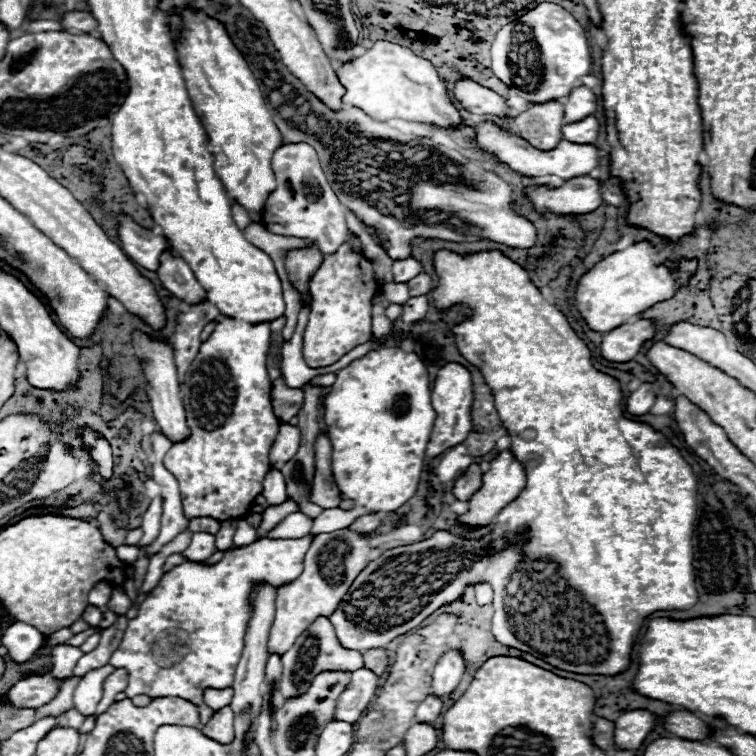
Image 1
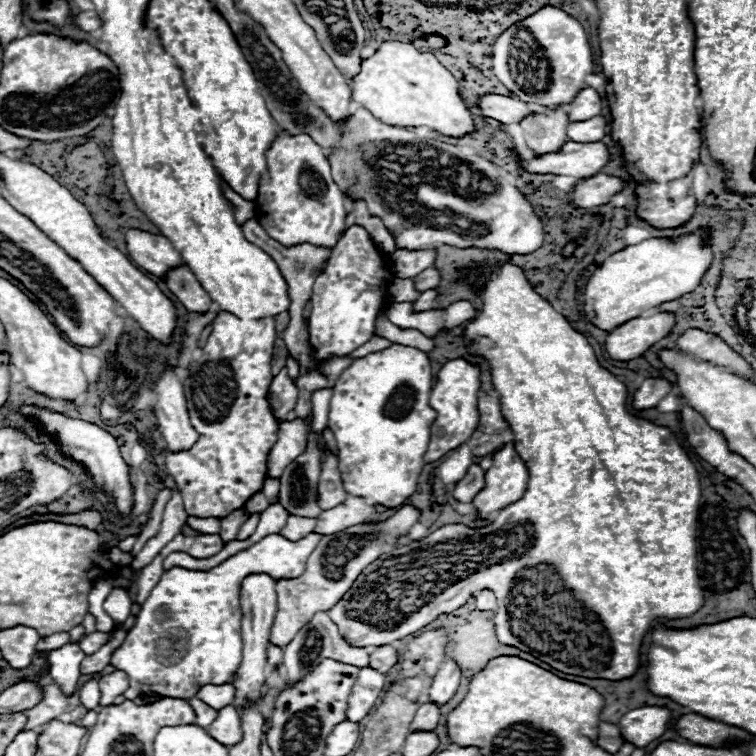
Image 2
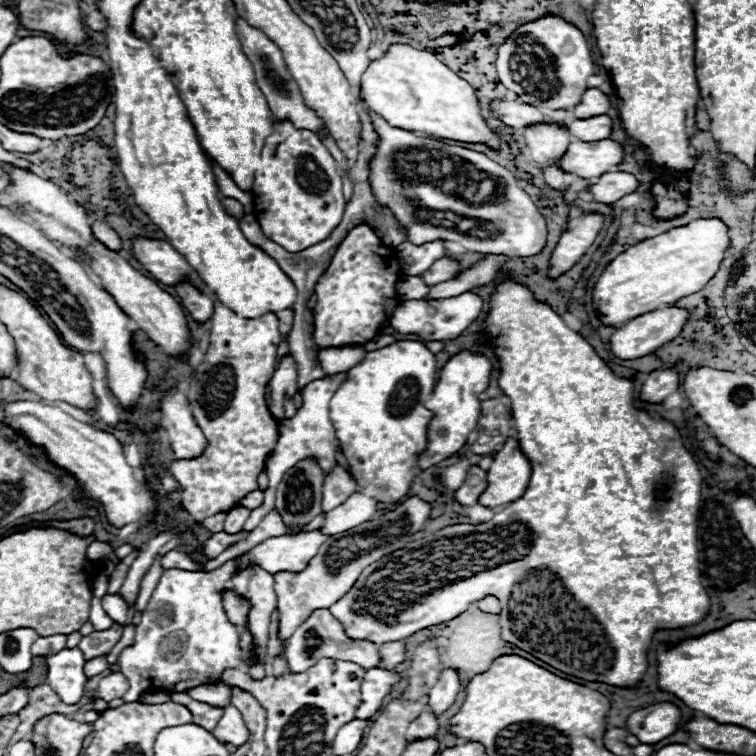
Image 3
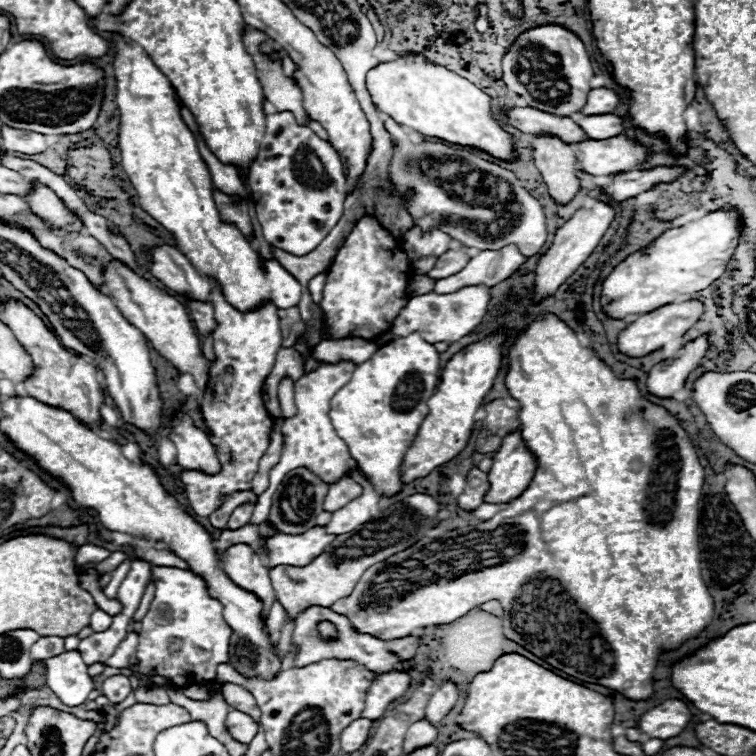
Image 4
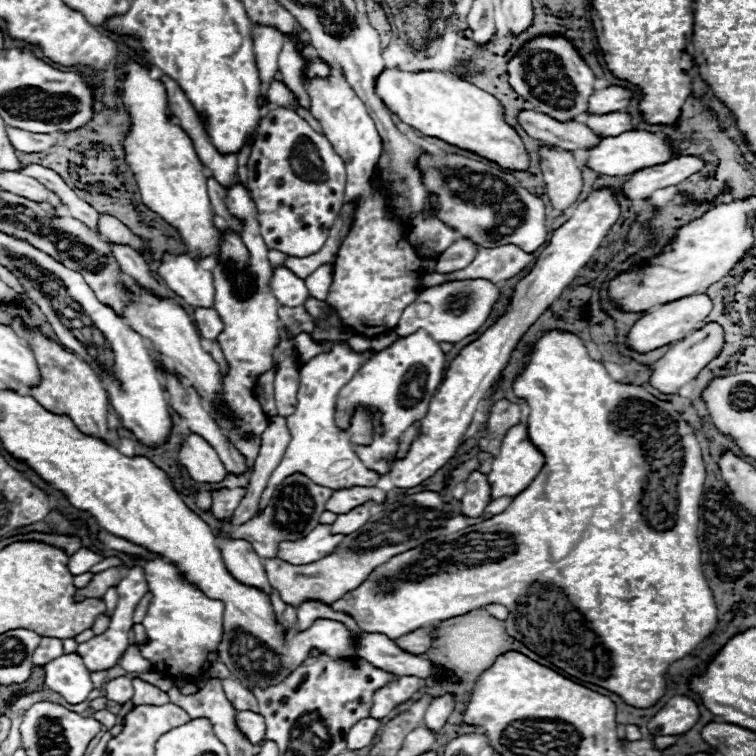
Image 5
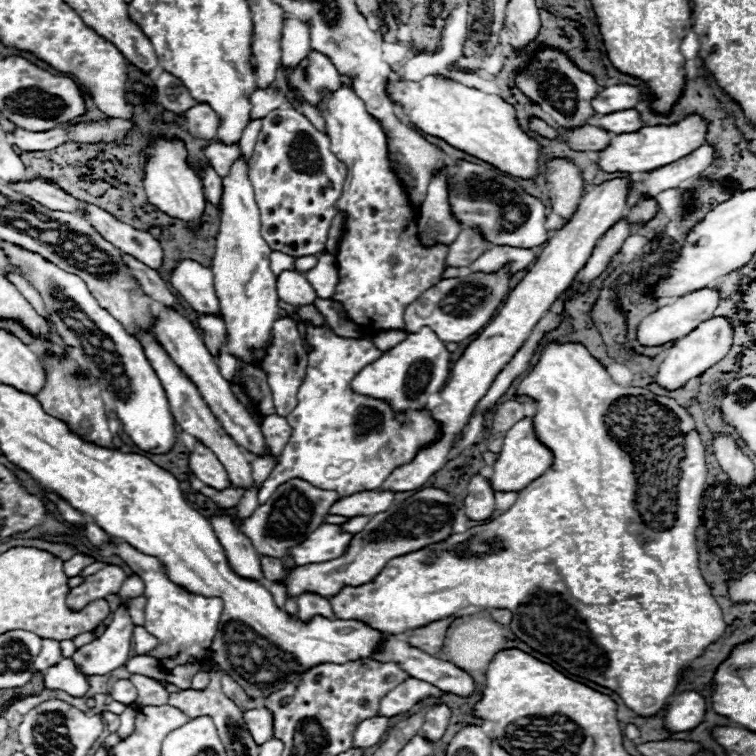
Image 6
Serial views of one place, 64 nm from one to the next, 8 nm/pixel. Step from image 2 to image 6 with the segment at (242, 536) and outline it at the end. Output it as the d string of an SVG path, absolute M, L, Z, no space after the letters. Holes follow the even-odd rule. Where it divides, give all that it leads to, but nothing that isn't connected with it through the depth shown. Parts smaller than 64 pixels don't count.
M306 322L306 342L312 346L312 352L308 354L308 370L306 378L298 390L298 404L290 416L286 416L292 434L282 450L278 466L270 472L270 476L264 480L260 492L258 492L258 502L264 504L274 490L284 484L286 480L292 478L302 478L318 488L334 490L340 496L352 496L356 492L364 490L376 490L394 468L408 464L414 460L418 450L422 446L430 446L440 438L440 424L432 418L432 412L428 408L424 410L414 410L410 414L394 414L390 404L386 400L378 400L374 396L362 396L352 390L350 382L352 378L368 364L378 360L384 352L378 350L372 342L372 336L362 336L362 338L342 338L336 336L330 328L326 326L312 326Z

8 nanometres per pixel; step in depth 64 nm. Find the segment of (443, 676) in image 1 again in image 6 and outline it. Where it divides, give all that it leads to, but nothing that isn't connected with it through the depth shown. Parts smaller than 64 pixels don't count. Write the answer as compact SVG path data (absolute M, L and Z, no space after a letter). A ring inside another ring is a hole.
M434 706L426 712L426 722L422 724L422 734L430 740L430 742L438 742L448 726L450 720L450 710L448 706Z

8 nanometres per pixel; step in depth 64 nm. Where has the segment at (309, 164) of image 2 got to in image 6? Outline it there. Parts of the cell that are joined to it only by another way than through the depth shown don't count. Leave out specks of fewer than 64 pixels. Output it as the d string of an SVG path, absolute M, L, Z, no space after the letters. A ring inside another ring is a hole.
M278 108L262 118L262 130L250 158L250 182L254 184L256 204L260 208L262 236L272 250L290 256L314 256L324 250L328 228L336 216L336 202L342 196L346 166L330 150L330 138L316 130L312 122L294 108Z

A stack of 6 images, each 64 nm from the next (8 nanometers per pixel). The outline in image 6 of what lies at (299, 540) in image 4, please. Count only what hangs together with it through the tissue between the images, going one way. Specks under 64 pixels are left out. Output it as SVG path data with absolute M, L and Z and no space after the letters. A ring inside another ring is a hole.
M322 524L318 526L304 544L292 548L294 562L300 566L318 564L326 560L334 560L344 554L352 540L352 534L342 532L336 524Z

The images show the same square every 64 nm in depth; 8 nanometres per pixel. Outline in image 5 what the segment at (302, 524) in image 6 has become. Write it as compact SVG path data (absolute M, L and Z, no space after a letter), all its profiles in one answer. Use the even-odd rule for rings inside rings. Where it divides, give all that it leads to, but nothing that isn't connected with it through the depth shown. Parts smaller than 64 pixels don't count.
M292 474L288 476L274 492L270 504L254 518L250 518L246 524L240 524L230 534L232 538L244 538L254 546L254 552L266 560L270 556L278 554L278 544L282 540L298 540L306 536L310 530L314 530L320 522L320 514L326 510L326 500L330 500L332 490L314 484L304 474Z

